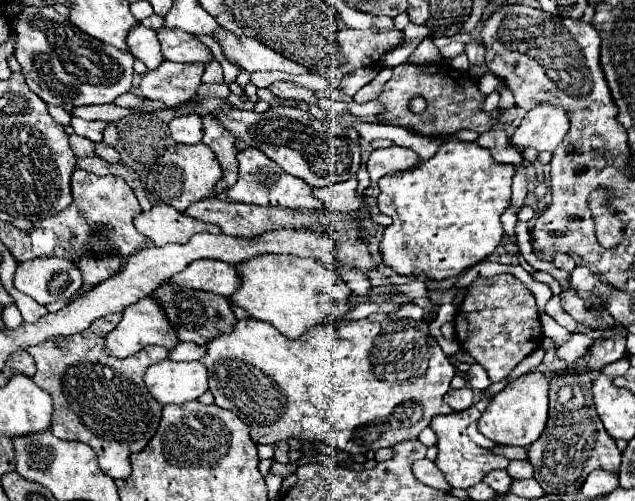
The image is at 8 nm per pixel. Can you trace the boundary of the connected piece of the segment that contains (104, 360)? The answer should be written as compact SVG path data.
M121 313L101 317L99 321L91 323L91 327L85 329L83 333L43 341L43 343L27 349L27 353L33 355L33 359L37 363L37 373L33 375L33 383L37 387L45 389L53 397L53 409L55 411L53 411L51 433L59 439L65 439L65 441L87 443L95 451L99 467L105 475L109 475L113 479L127 479L129 473L131 473L129 455L145 449L145 445L155 435L157 425L161 421L161 405L147 391L143 375L145 375L149 365L167 359L169 351L159 347L159 345L153 345L153 347L145 347L139 353L125 357L125 359L111 357L105 351L105 337L119 323L119 319L121 319Z

